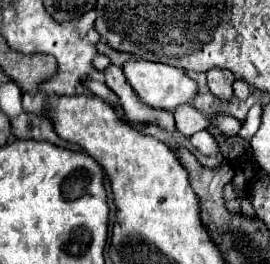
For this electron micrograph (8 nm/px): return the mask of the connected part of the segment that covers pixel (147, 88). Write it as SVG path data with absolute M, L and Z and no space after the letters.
M128 60L122 70L136 96L152 108L174 110L176 106L190 102L196 94L196 82L192 82L184 70L168 64Z

